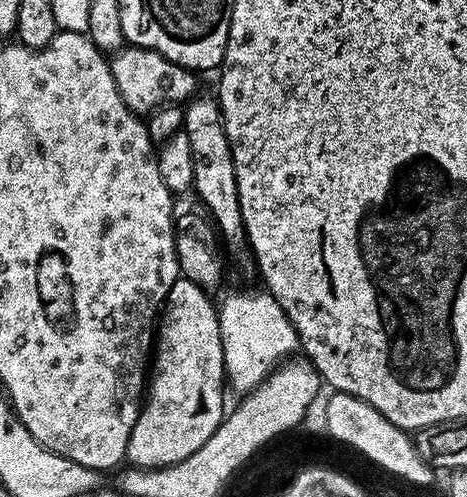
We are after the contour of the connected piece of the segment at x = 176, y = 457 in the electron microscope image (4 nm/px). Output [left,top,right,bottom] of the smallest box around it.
[126,278,226,467]

